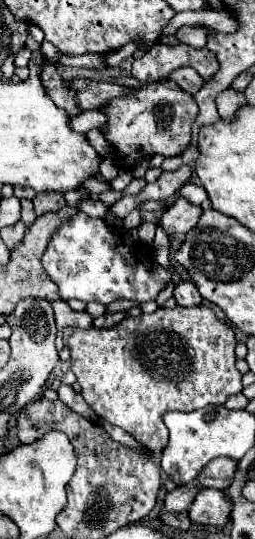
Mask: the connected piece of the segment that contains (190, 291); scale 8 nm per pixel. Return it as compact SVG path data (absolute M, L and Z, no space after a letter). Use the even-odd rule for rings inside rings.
M181 280L181 282L177 282L175 292L173 292L173 298L177 300L179 306L197 306L197 304L203 300L201 294L197 292L195 284L191 284L189 280Z

